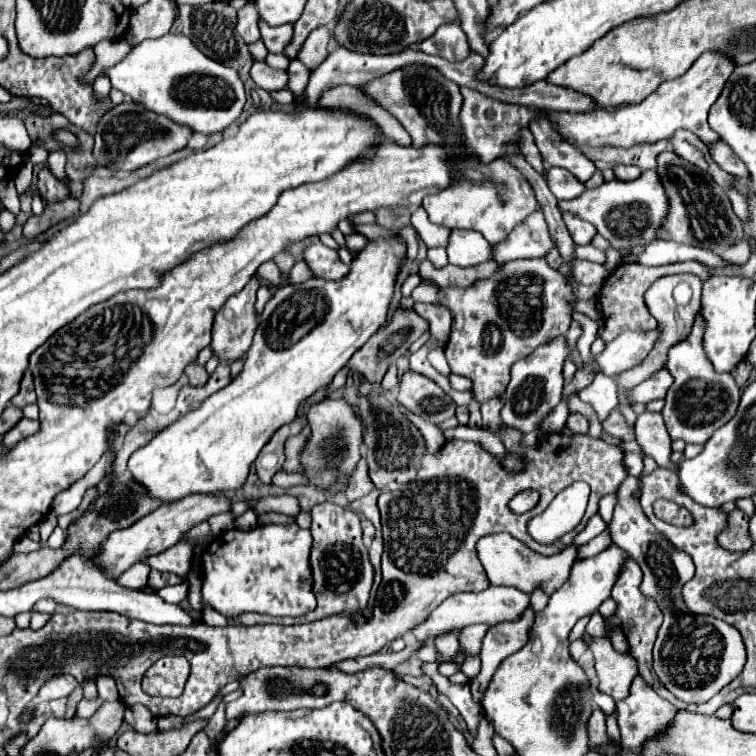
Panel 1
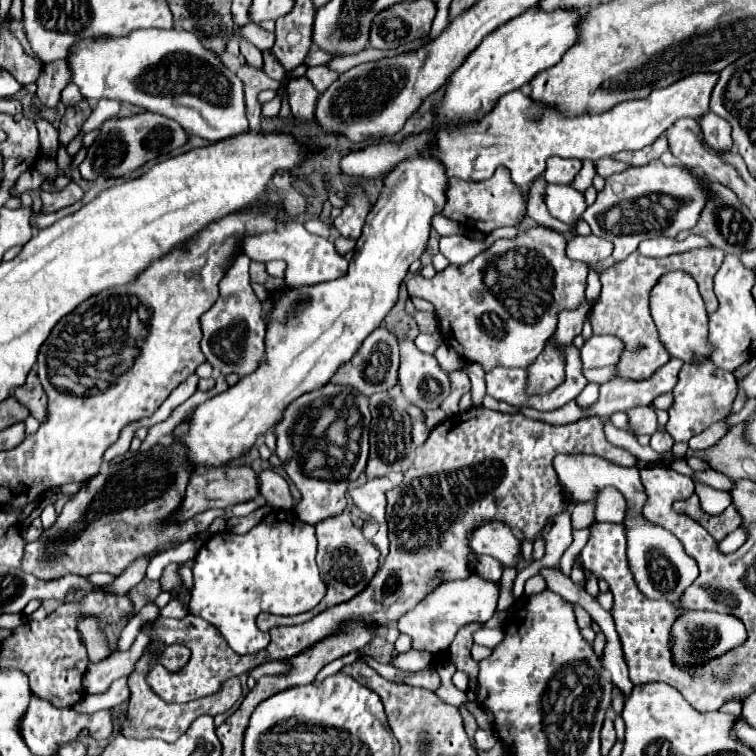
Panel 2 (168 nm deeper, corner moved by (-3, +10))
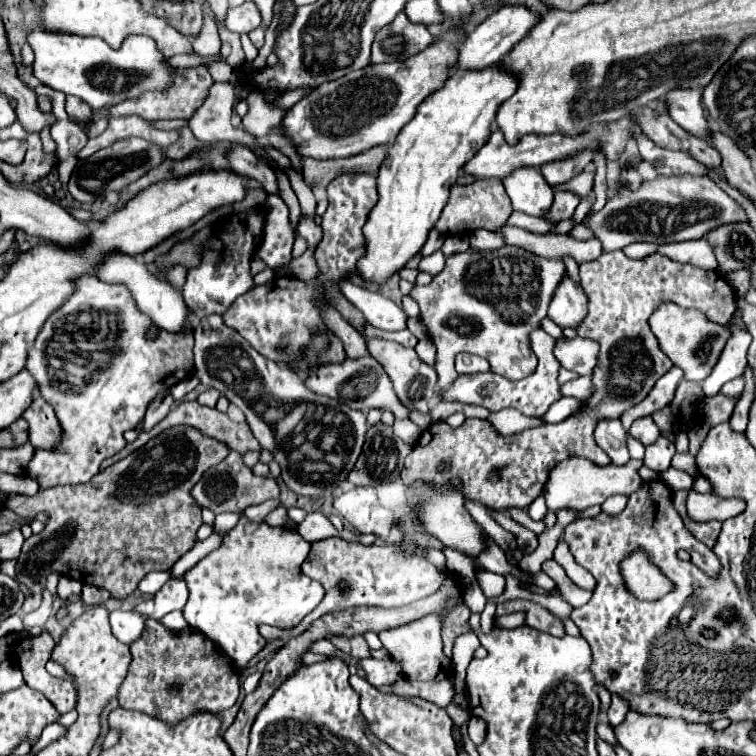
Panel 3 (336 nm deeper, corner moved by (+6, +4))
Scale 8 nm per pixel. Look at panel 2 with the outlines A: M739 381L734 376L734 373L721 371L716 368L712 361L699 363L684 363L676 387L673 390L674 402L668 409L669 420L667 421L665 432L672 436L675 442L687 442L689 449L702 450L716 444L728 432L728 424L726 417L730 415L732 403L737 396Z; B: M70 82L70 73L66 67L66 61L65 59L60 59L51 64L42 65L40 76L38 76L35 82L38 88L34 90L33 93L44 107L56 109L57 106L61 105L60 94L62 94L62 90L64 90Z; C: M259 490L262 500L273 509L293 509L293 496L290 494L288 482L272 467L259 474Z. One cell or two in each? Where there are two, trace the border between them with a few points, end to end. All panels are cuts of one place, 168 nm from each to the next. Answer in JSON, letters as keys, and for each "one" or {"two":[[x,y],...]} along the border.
{"A":{"two":[[725,417],[712,422],[687,442]]},"B":"one","C":"one"}

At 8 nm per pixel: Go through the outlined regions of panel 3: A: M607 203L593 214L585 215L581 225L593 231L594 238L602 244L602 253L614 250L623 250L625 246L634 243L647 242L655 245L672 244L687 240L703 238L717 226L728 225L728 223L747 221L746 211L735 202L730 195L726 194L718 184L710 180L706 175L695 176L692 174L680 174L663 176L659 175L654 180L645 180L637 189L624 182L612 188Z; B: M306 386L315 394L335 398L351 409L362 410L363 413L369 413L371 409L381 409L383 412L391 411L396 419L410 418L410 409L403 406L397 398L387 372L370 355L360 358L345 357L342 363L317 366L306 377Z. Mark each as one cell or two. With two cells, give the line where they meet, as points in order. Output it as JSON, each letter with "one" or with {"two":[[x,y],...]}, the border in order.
{"A":"one","B":"one"}

